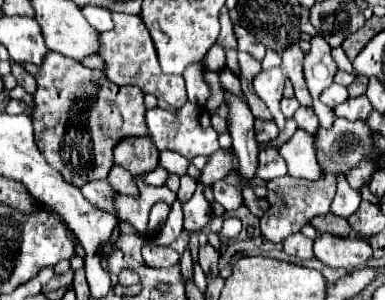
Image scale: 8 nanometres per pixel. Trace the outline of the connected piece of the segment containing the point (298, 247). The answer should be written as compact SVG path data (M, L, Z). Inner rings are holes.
M294 233L290 237L286 237L284 241L284 251L292 257L300 257L300 259L312 259L312 239L304 237L302 233Z

